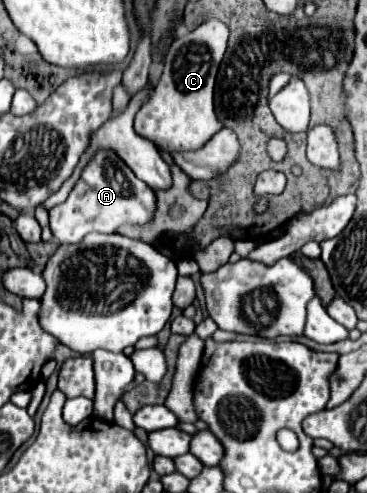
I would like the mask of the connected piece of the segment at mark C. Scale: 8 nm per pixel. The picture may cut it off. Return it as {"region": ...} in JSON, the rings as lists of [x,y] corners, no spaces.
{"region":[[[210,19],[174,39],[166,53],[164,73],[158,85],[136,113],[134,129],[138,135],[152,141],[160,151],[180,153],[200,149],[224,127],[214,111],[214,83],[226,51],[226,41],[228,27],[218,19]]]}

